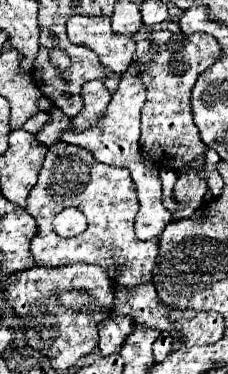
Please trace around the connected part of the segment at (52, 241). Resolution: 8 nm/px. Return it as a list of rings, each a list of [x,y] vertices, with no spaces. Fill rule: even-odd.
[[[61,142],[49,148],[37,186],[29,194],[27,212],[35,218],[39,234],[31,242],[31,254],[41,266],[63,266],[73,262],[89,262],[103,266],[111,282],[117,286],[139,286],[151,280],[157,258],[157,240],[141,242],[135,236],[133,222],[139,210],[137,190],[129,170],[99,164],[85,148],[61,148]],[[75,206],[87,216],[87,230],[75,238],[59,238],[53,232],[53,216],[63,208]]]

